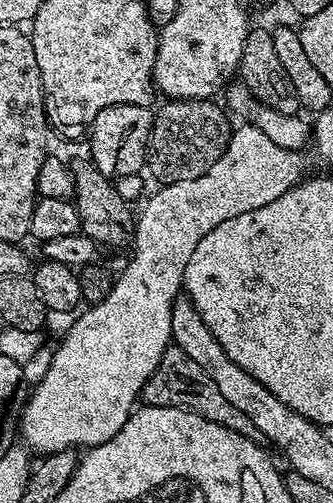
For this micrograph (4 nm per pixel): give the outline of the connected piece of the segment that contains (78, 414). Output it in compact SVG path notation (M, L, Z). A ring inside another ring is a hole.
M249 121L239 126L232 130L225 153L217 157L209 173L193 177L193 181L164 183L158 188L159 192L144 205L143 216L140 214L135 224L135 256L112 282L109 297L100 303L90 304L87 312L83 316L80 314L66 335L58 340L53 353L53 365L49 365L49 373L45 373L45 377L41 377L41 381L30 388L31 396L24 407L22 404L21 418L17 423L22 442L32 452L39 451L40 456L45 456L83 446L90 449L109 441L109 437L113 437L121 425L125 425L135 410L144 385L157 369L167 347L172 346L171 310L184 290L185 269L201 237L217 229L221 221L261 209L261 205L277 201L281 193L303 182L305 172L299 151L290 151L277 145Z

